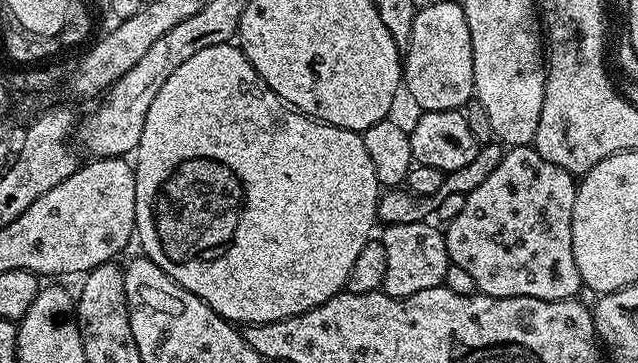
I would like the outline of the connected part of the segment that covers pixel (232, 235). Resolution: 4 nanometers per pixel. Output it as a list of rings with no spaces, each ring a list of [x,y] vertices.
[[[234,42],[209,45],[205,49],[201,49],[201,53],[193,53],[193,57],[189,57],[189,61],[181,61],[181,65],[177,65],[177,70],[169,77],[169,81],[165,81],[165,85],[161,85],[160,91],[157,92],[157,97],[153,97],[153,105],[149,105],[149,114],[145,116],[145,130],[141,133],[139,147],[133,153],[133,166],[135,168],[135,235],[137,236],[137,243],[139,239],[140,245],[143,246],[142,254],[146,258],[152,259],[173,281],[177,281],[177,285],[189,289],[189,293],[193,293],[198,299],[208,303],[222,319],[236,325],[272,323],[289,317],[297,317],[301,313],[329,301],[329,297],[339,294],[346,288],[349,269],[353,269],[353,264],[357,261],[361,249],[365,249],[367,242],[373,238],[374,231],[371,230],[377,227],[377,205],[379,204],[381,186],[377,179],[373,161],[370,160],[369,152],[365,149],[362,134],[358,131],[346,131],[340,127],[330,127],[328,123],[321,123],[318,119],[312,119],[310,115],[305,115],[302,111],[297,111],[294,107],[284,103],[280,95],[263,80],[261,73],[257,73],[257,69],[253,69],[249,57],[245,57],[243,48]]]

